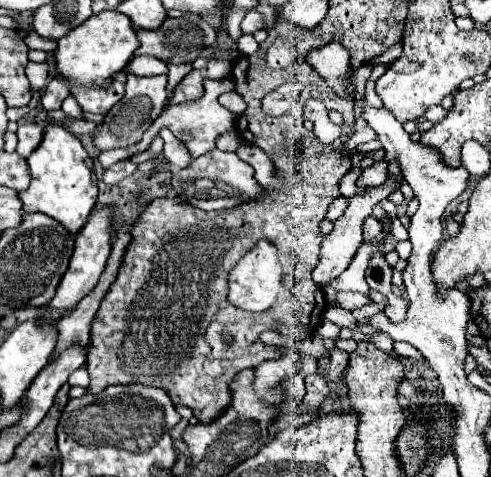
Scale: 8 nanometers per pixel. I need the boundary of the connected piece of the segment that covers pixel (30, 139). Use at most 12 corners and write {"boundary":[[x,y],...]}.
{"boundary":[[36,123],[18,127],[18,155],[28,157],[42,139]]}

